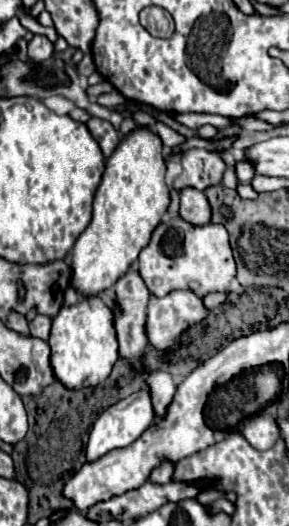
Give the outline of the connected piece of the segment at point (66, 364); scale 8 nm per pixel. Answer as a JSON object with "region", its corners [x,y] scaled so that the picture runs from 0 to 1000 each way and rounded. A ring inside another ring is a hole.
{"region":[[[298,565],[277,580],[215,584],[201,603],[180,614],[180,633],[166,644],[173,656],[173,698],[194,724],[228,740],[291,740],[353,728],[394,690],[408,686],[408,652],[401,625],[388,622],[388,591],[367,584],[346,565]]]}

